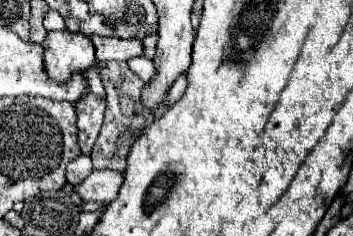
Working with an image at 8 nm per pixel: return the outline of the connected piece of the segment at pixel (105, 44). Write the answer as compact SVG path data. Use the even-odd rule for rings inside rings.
M91 36L95 46L97 60L129 60L133 56L143 56L143 40L121 40L121 38L103 38Z

